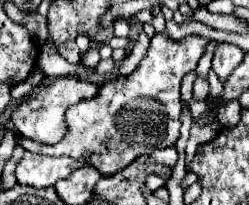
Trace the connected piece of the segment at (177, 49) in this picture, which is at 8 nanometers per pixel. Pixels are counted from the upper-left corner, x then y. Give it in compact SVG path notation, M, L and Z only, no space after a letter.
M154 35L148 53L140 65L128 75L118 77L100 87L98 95L72 105L66 111L68 133L56 145L40 145L26 137L18 137L18 145L30 153L40 155L68 155L72 159L86 159L104 177L128 167L136 157L152 155L154 149L166 149L180 137L180 81L186 73L196 69L210 39L188 35L180 43Z

